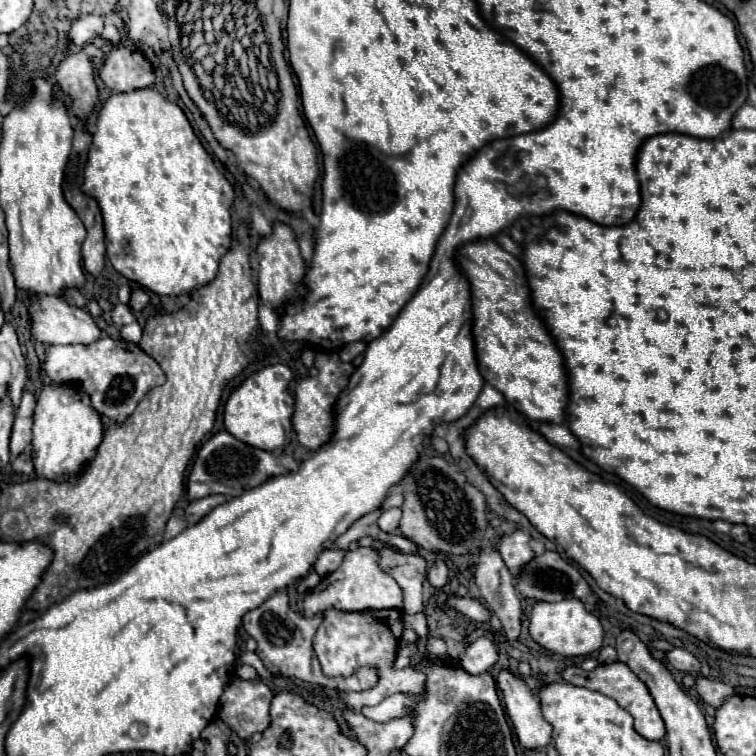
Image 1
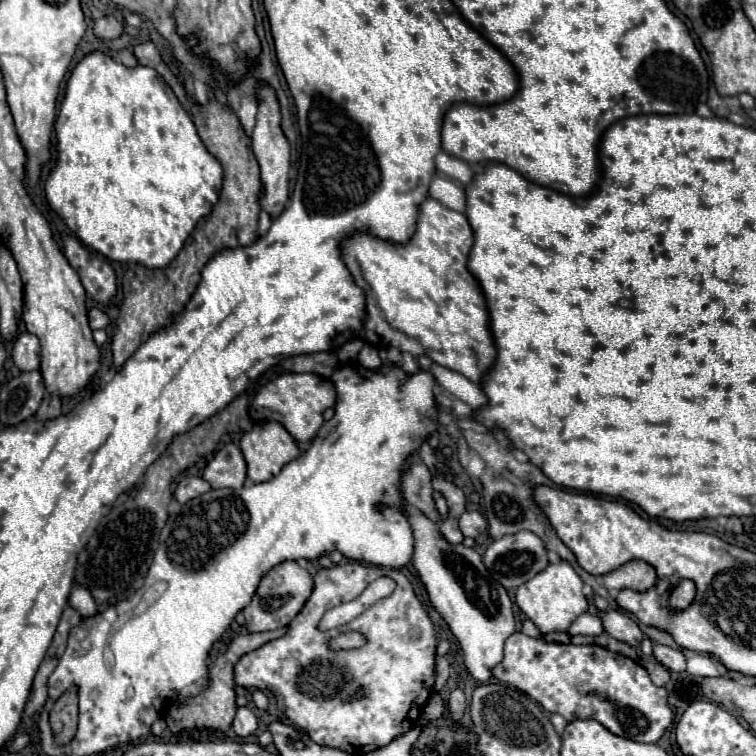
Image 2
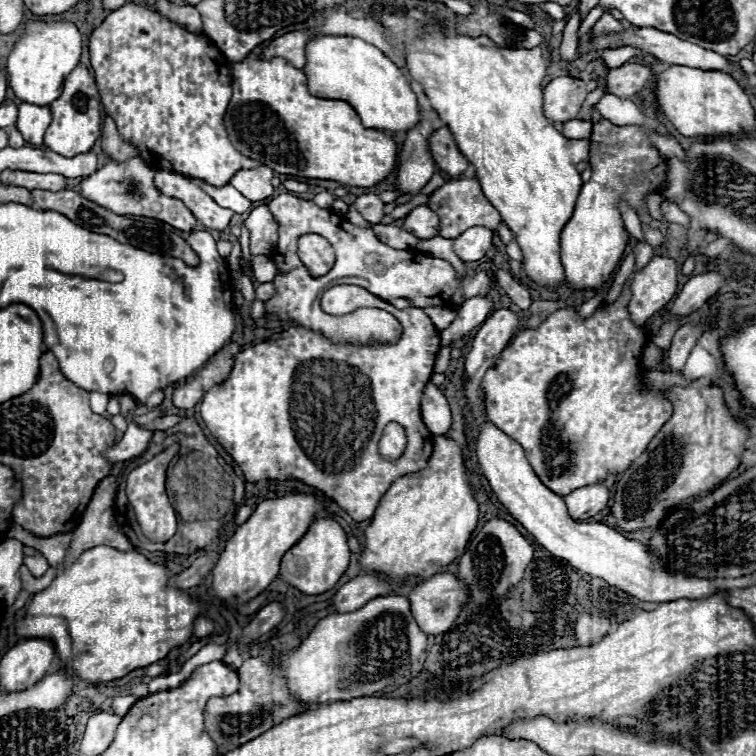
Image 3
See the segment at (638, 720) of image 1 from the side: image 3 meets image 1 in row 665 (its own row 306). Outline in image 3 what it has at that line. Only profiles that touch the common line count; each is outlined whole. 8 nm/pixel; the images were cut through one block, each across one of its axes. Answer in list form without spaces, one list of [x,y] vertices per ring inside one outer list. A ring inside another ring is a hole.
[[[632,278],[628,280],[620,298],[614,304],[600,306],[588,320],[580,318],[574,308],[564,308],[564,310],[558,310],[552,316],[548,316],[538,328],[518,330],[514,334],[514,338],[510,340],[510,344],[504,348],[502,356],[498,358],[498,364],[494,368],[490,368],[490,372],[486,372],[486,376],[482,380],[482,386],[484,386],[484,392],[486,392],[488,418],[500,430],[504,430],[510,438],[514,438],[516,442],[520,442],[524,446],[526,458],[532,464],[532,468],[536,470],[536,474],[540,476],[540,480],[558,496],[566,496],[566,494],[574,492],[576,488],[598,484],[598,482],[606,480],[610,474],[624,472],[638,456],[642,456],[642,452],[646,450],[650,440],[658,434],[662,424],[670,418],[670,402],[666,400],[666,396],[662,396],[656,390],[646,390],[640,382],[640,354],[642,354],[642,348],[646,346],[646,330],[644,330],[644,326],[634,326],[628,312],[626,312],[626,304],[630,300],[630,282],[632,282]]]

